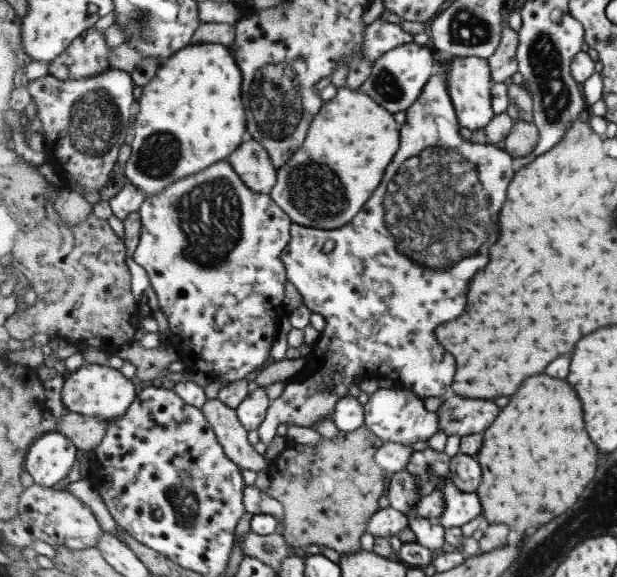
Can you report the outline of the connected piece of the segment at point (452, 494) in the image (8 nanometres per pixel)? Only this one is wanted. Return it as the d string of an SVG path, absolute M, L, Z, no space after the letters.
M429 475L429 482L437 486L444 487L444 496L446 499L446 510L444 514L436 521L448 527L463 527L483 515L484 509L482 499L477 492L465 492L457 487L449 476Z

